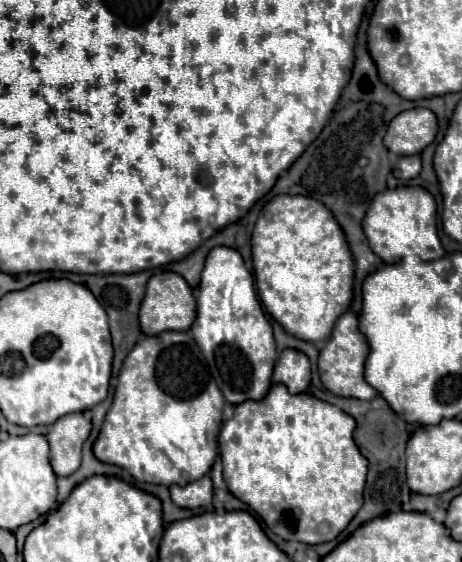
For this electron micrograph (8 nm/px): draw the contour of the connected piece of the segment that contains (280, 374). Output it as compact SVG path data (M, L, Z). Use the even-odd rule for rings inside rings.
M284 349L274 367L274 383L282 383L290 393L304 393L310 385L310 361L296 349Z

